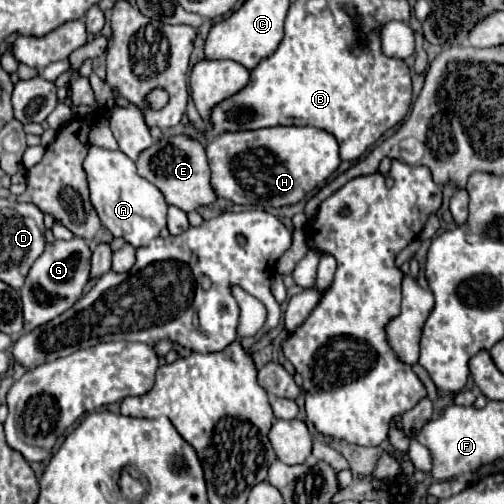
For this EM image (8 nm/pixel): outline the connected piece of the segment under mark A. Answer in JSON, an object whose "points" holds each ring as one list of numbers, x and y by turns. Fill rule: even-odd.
{"points":[[90,146,84,158,84,172,90,184,90,200,102,220,102,224,114,234,122,236,134,248,148,244,166,226,166,200,162,192,138,176,136,164,120,150,106,150]]}

